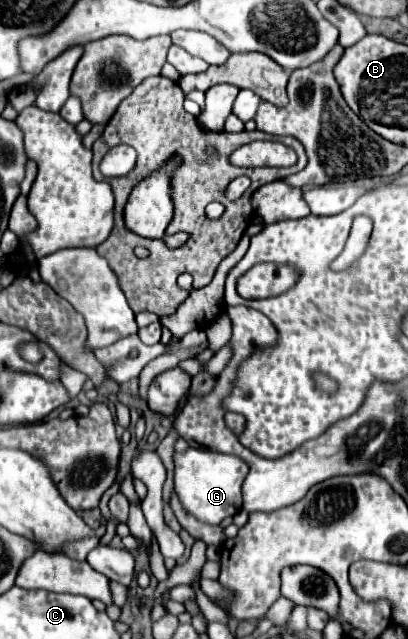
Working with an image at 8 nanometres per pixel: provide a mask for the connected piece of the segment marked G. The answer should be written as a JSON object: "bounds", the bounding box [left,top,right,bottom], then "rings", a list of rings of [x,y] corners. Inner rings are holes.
{"bounds":[174,449,248,525],"rings":[[[192,449],[174,453],[174,485],[182,507],[198,521],[208,525],[220,525],[226,517],[240,511],[242,495],[240,487],[248,475],[248,465],[236,455],[214,453],[208,449]]]}

